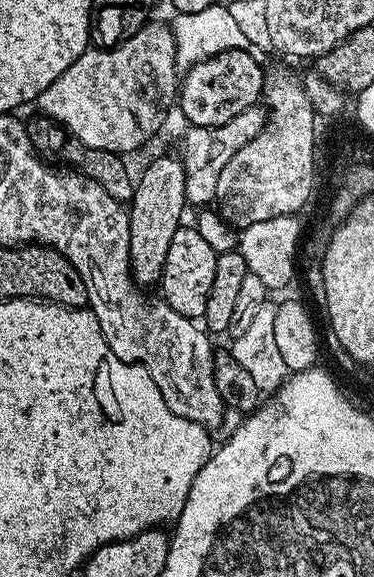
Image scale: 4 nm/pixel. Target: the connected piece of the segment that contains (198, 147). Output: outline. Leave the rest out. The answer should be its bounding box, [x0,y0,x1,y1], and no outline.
[182,105,267,208]

